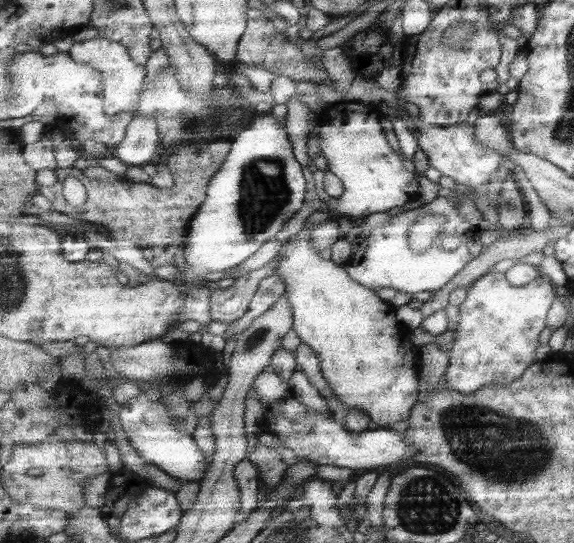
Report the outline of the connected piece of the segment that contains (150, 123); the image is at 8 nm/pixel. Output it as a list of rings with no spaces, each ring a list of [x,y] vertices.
[[[135,116],[135,120],[127,130],[125,140],[113,150],[113,156],[131,166],[141,168],[143,164],[149,164],[151,158],[157,156],[159,148],[161,148],[161,136],[157,120],[149,116]]]

